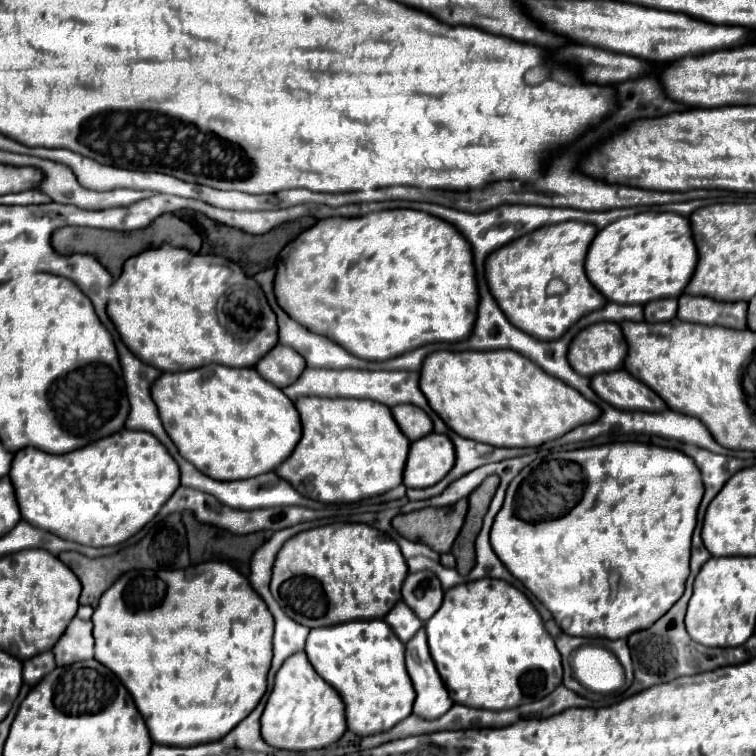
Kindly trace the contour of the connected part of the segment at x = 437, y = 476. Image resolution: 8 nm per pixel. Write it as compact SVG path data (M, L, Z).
M431 432L415 440L405 464L403 484L407 488L427 488L447 476L455 464L455 446L447 434Z

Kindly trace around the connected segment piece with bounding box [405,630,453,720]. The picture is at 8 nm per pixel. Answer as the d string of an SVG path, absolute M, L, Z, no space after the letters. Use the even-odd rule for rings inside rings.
M419 630L417 636L407 642L407 672L413 680L417 698L413 704L413 714L423 716L425 720L435 720L443 716L451 706L453 700L431 660L425 630Z

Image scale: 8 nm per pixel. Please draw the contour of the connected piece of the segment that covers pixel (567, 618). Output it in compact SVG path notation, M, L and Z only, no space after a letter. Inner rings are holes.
M611 442L611 444L603 444L603 446L589 446L589 448L569 450L569 452L553 452L545 458L533 460L529 466L525 466L511 480L511 484L507 488L507 494L505 494L503 508L495 516L495 524L491 528L491 546L493 546L495 554L499 556L499 560L503 560L507 570L511 570L511 574L517 580L521 580L523 586L527 590L531 590L539 602L543 602L543 606L553 614L557 626L565 634L583 636L583 638L619 640L619 638L625 638L625 632L633 632L633 630L651 626L659 616L663 616L663 612L667 612L667 608L671 608L681 598L685 578L689 576L691 536L693 536L693 530L695 530L695 524L697 524L697 508L699 508L701 498L703 498L703 484L699 480L699 470L695 468L695 462L679 450L669 450L669 448L641 444L641 442ZM609 570L619 572L620 583L615 602L605 602L603 604L601 578L605 578L605 574Z

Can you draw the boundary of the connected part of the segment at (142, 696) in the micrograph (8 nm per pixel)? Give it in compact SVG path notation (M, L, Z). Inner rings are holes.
M203 562L197 566L189 566L183 570L131 570L117 578L117 582L101 596L99 606L93 614L93 638L95 638L95 658L111 668L115 676L123 682L123 686L131 692L141 716L147 720L147 728L151 732L151 738L159 744L169 746L195 746L203 742L213 742L223 738L235 724L239 724L245 716L251 714L251 710L257 706L261 696L267 690L267 672L271 668L271 656L273 656L274 618L267 610L267 604L263 604L263 598L251 588L249 580L239 574L231 564L227 562Z

